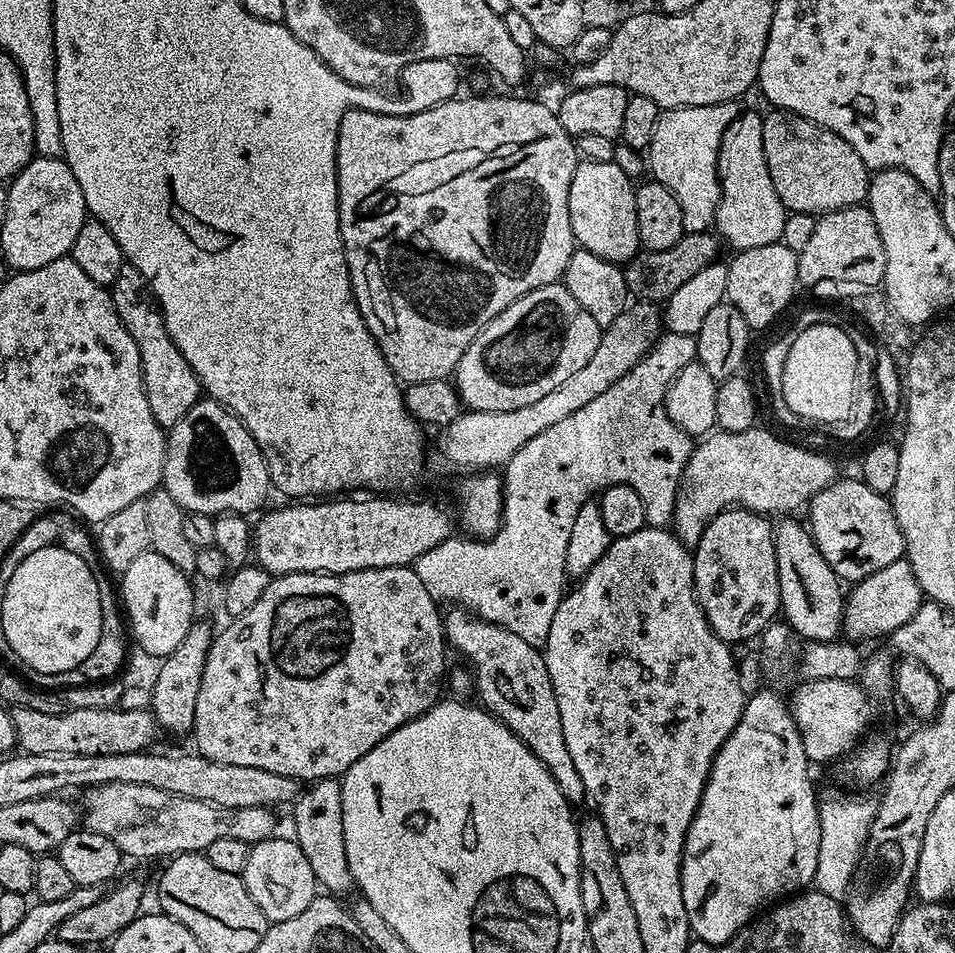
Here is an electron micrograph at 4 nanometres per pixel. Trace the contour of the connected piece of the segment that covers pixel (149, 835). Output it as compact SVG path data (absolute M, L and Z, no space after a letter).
M130 782L94 785L83 789L82 796L83 827L110 838L125 857L171 858L181 852L203 853L217 838L238 838L238 842L251 846L277 835L277 813L262 806L218 806L214 802L154 790L154 786L134 786Z

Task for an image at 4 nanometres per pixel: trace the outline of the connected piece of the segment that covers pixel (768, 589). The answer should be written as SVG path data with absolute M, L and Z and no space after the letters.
M727 508L709 521L692 552L696 600L712 632L730 646L757 639L781 611L773 527L767 515Z

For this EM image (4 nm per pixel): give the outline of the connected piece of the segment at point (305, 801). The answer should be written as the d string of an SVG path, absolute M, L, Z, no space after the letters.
M333 778L309 783L301 791L300 795L296 797L290 811L292 811L292 828L296 831L294 833L295 842L302 850L302 854L306 854L306 858L310 862L310 870L314 870L314 878L317 885L332 894L353 891L354 881L350 874L350 862L346 858L346 834L342 834L342 794L340 793L340 780Z

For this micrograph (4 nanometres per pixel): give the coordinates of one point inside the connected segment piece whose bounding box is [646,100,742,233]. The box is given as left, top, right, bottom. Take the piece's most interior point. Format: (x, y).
(683, 154)

